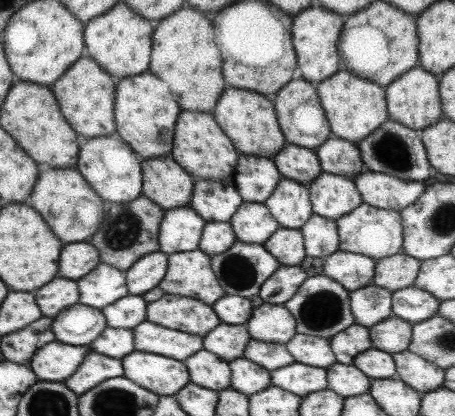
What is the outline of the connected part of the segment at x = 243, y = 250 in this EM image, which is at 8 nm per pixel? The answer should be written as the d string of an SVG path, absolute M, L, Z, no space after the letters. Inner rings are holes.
M235 240L228 250L209 256L211 269L224 294L250 298L259 295L259 289L281 265L263 248L263 244L242 243Z

